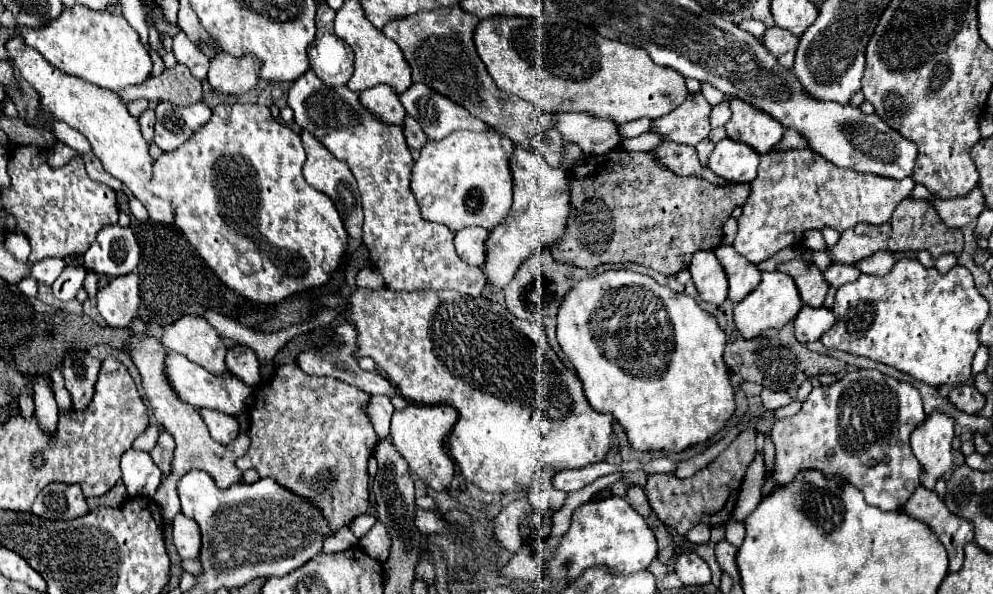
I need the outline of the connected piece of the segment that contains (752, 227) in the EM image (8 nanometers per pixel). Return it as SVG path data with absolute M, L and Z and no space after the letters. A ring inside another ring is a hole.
M811 150L769 152L761 156L759 174L751 182L751 196L739 216L739 232L735 250L749 262L759 264L783 248L793 248L803 242L807 230L823 230L825 226L843 232L859 222L883 224L893 210L913 190L913 180L899 182L871 174L855 174L853 170L837 168Z

